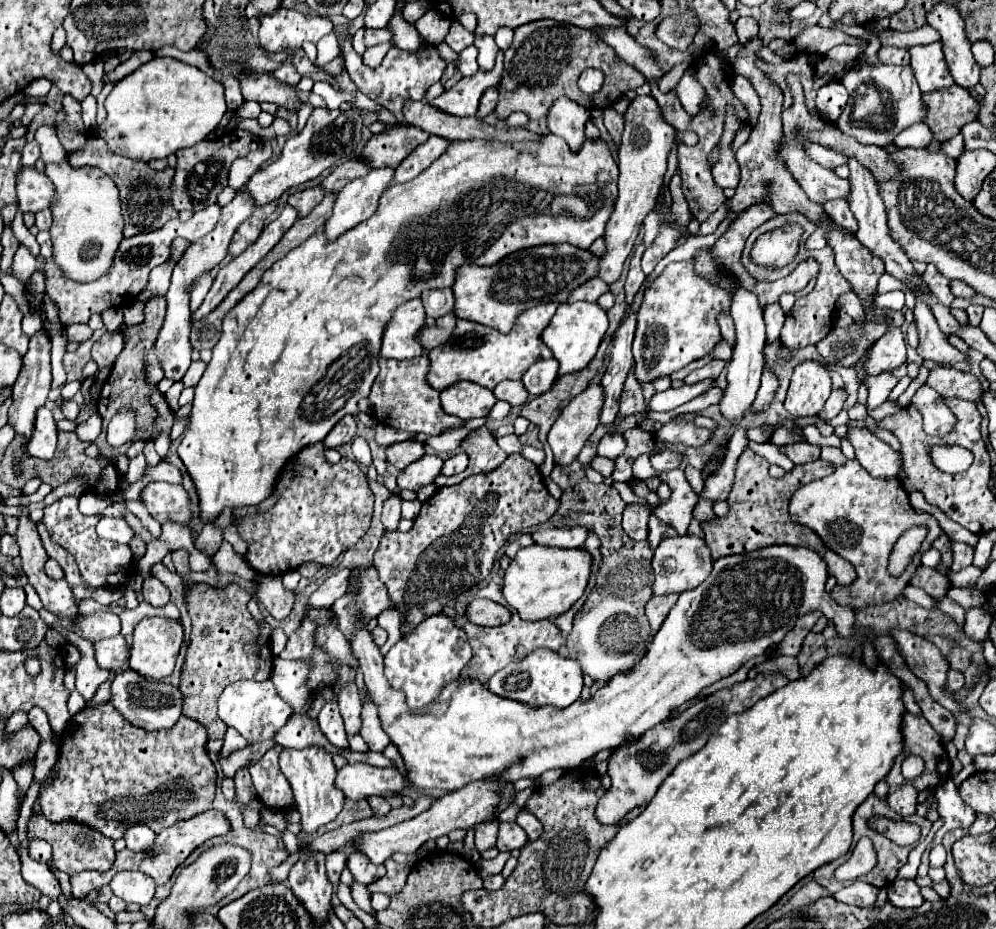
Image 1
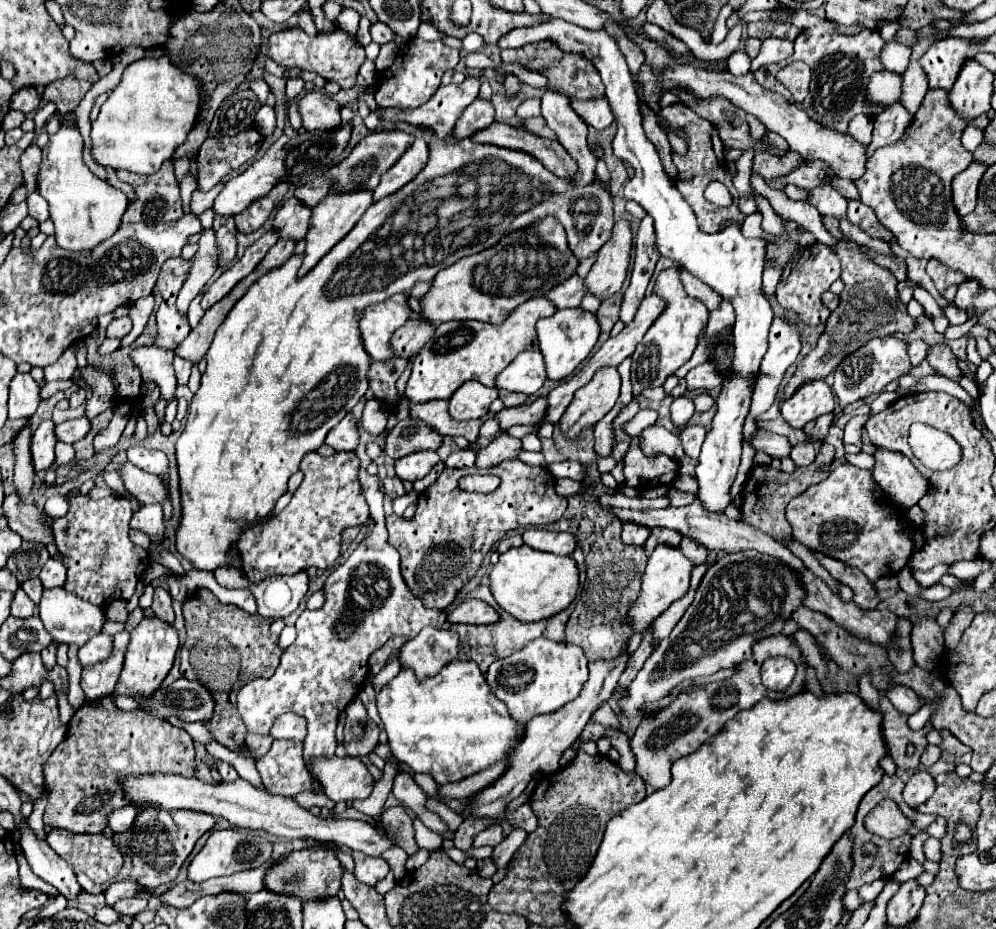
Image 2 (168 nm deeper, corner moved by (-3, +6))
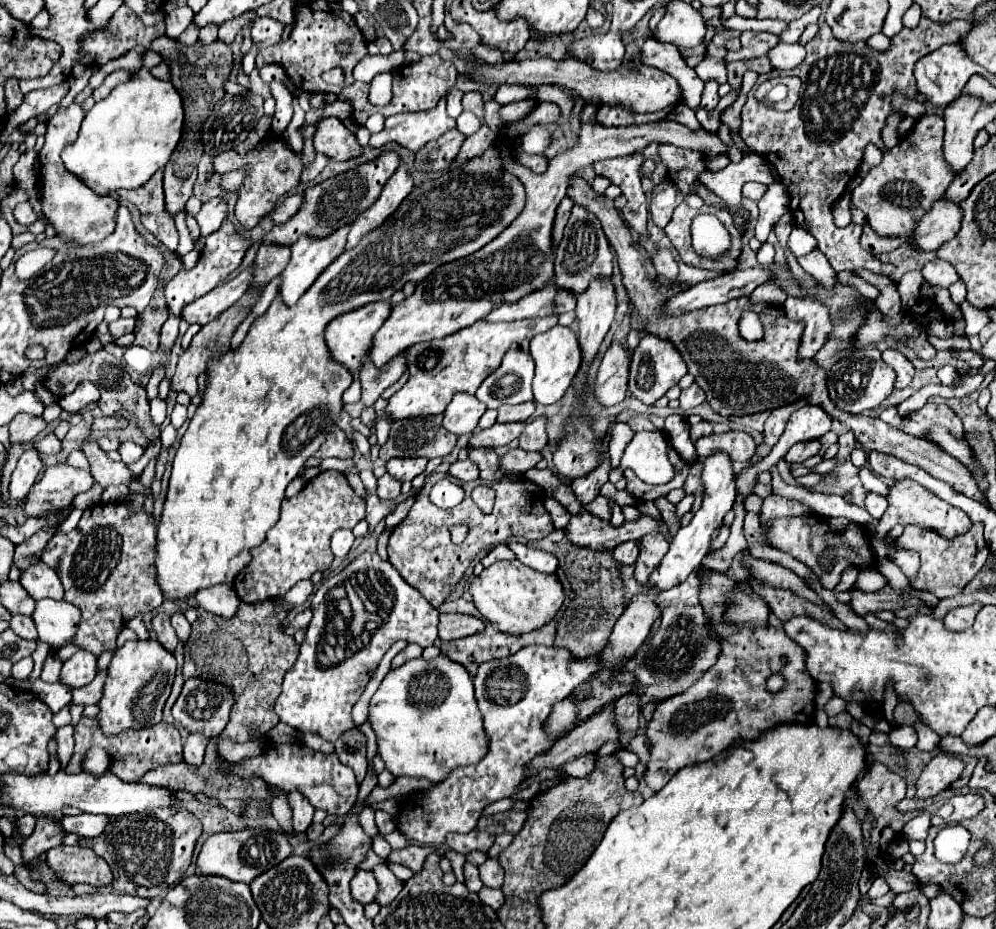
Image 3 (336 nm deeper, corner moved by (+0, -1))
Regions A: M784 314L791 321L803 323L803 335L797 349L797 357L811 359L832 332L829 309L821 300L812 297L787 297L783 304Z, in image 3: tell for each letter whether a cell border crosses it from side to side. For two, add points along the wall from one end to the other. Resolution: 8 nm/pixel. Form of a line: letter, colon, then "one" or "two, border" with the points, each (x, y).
A: one

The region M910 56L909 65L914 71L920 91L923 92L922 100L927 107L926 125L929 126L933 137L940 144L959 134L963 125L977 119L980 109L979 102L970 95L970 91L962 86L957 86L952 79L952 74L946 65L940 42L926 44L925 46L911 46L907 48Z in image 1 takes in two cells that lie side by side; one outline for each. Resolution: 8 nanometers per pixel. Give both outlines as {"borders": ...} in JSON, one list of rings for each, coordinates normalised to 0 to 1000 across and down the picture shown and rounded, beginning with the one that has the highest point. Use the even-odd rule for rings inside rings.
{"borders":[[[[944,45],[929,50],[919,48],[911,53],[914,60],[913,70],[918,76],[925,99],[932,100],[959,90]]],[[[953,93],[927,100],[931,115],[930,135],[944,155],[963,144],[967,135],[981,128],[983,110],[966,93]]]]}

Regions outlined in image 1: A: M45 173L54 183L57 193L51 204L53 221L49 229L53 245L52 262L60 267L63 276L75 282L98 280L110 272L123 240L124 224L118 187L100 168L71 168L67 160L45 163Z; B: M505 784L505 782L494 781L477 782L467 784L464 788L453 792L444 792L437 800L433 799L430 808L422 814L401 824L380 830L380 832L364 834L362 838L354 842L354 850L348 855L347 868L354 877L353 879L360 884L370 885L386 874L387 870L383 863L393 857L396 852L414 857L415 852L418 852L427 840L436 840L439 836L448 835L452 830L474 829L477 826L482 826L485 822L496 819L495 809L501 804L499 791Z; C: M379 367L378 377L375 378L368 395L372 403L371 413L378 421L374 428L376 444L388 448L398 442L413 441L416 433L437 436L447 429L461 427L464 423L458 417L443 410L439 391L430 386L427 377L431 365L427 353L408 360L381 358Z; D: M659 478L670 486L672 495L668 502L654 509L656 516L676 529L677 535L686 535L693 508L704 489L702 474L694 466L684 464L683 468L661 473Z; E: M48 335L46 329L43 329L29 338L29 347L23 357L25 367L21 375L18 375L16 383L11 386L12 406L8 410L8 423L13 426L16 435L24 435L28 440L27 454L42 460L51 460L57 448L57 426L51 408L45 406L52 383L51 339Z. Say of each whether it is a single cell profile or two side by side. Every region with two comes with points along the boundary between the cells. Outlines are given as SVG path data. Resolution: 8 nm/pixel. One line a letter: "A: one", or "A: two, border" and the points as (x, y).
A: one
B: two, border (354, 850), (356, 848), (374, 863), (382, 864)
C: two, border (378, 423), (383, 423), (396, 429), (416, 432)
D: two, border (683, 467), (685, 478), (689, 485), (698, 493)
E: two, border (44, 405), (35, 412), (28, 439)

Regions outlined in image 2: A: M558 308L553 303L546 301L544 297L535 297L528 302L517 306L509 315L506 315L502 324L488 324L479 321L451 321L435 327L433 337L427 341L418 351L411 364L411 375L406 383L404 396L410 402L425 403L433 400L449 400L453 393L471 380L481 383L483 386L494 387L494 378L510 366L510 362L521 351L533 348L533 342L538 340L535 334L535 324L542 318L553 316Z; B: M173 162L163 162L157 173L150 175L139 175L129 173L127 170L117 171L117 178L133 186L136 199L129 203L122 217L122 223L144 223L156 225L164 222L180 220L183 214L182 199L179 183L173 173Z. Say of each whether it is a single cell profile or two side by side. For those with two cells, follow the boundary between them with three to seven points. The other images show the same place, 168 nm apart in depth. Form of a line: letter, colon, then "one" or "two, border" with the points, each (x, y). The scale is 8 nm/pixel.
A: one
B: one

